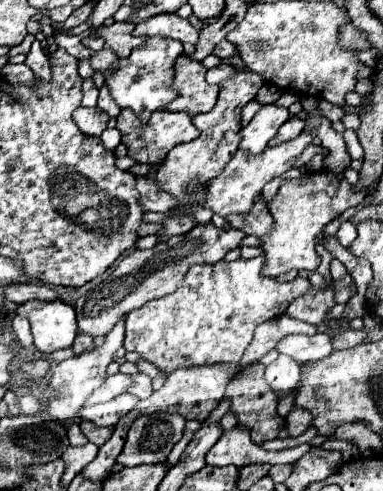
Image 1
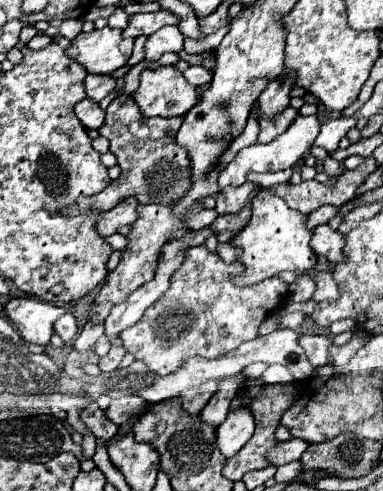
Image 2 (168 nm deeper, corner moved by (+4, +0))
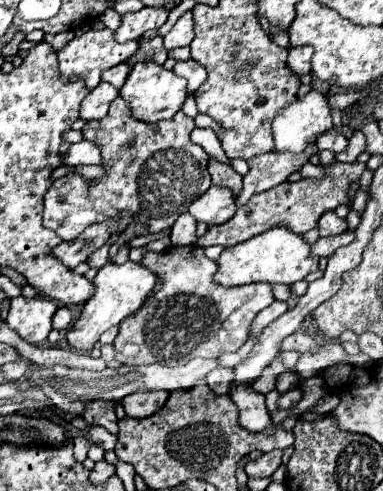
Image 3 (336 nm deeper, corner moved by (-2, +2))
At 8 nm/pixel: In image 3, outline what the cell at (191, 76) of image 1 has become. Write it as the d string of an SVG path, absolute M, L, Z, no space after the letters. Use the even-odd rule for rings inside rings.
M136 63L132 73L128 75L124 87L120 89L120 97L124 97L130 107L132 107L132 115L140 121L146 123L156 123L160 119L172 119L184 105L186 97L188 97L188 89L184 79L180 79L174 71L164 69L158 63Z

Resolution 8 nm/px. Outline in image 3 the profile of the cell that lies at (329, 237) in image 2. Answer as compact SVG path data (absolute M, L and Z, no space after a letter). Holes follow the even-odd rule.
M328 211L328 213L324 213L324 215L320 217L318 229L320 229L320 237L330 237L330 235L340 235L340 233L344 233L344 231L348 229L348 225L346 225L344 219L340 219L340 217L336 217L332 211Z

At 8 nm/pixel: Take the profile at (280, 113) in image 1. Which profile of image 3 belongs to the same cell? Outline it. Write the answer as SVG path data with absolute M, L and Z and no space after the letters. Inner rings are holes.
M296 47L288 53L288 69L296 75L308 75L310 73L310 59L312 59L312 47Z

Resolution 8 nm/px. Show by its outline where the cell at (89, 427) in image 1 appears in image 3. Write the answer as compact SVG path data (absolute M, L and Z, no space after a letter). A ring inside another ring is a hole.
M92 401L86 405L86 411L82 413L82 417L92 423L92 425L100 425L110 433L118 433L118 419L114 413L114 403L112 401Z

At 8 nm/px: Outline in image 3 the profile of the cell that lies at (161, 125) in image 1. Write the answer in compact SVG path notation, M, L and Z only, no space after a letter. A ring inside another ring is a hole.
M116 97L110 103L108 115L100 121L90 121L82 131L84 139L94 141L100 147L108 175L100 177L90 189L88 189L88 179L80 175L68 175L68 177L56 179L44 197L44 225L52 229L54 233L58 233L64 241L76 239L88 225L104 221L118 211L122 215L116 221L112 235L116 231L124 231L134 221L148 223L152 233L160 233L162 229L170 227L182 213L188 211L192 201L198 199L212 185L210 175L208 175L208 157L204 155L200 145L190 141L192 129L194 129L194 121L186 117L182 111L178 111L174 119L160 121L160 123L144 123L144 121L132 119L132 111L128 109L126 99Z

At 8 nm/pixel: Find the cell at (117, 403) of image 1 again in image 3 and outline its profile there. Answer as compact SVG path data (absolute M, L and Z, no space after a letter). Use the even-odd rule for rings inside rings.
M140 391L122 399L128 417L142 419L156 413L168 399L168 391Z

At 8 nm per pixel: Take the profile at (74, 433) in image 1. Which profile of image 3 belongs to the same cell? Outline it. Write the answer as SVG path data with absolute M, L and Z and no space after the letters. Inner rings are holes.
M76 437L76 439L74 439L74 457L76 457L80 463L86 459L88 447L90 447L90 441L88 441L86 437Z

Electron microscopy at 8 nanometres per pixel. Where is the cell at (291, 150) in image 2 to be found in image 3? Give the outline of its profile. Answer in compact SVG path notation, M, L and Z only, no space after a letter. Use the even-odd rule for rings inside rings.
M312 89L306 97L302 97L302 99L298 97L294 103L286 105L280 111L280 115L276 115L276 119L272 122L272 132L273 135L276 135L276 139L274 139L276 145L274 145L272 151L274 153L294 153L294 155L298 155L308 147L312 137L324 133L330 127L332 127L332 117L330 117L330 107L326 103L326 97L320 91Z

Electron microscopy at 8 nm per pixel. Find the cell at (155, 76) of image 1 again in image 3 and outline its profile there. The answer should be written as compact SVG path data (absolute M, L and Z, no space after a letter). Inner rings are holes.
M184 13L178 23L172 27L172 31L164 37L164 47L170 51L170 49L176 49L176 47L188 47L192 37L194 37L194 21L192 21L192 13Z

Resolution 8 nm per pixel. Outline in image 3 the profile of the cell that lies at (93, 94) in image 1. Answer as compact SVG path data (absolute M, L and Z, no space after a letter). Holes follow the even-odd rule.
M120 63L120 65L112 67L110 71L104 71L102 81L106 81L106 83L114 85L116 89L120 89L126 83L126 77L128 77L128 65L126 63Z

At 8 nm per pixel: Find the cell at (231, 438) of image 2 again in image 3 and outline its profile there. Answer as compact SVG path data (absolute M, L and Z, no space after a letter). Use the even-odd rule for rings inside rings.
M240 385L230 393L232 401L238 405L238 423L250 433L262 433L272 425L272 417L264 405L264 395L252 391L248 385Z

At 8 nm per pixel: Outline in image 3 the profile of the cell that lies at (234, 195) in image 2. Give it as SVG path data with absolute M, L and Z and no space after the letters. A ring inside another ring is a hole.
M210 159L208 171L210 171L213 185L228 187L228 189L234 193L234 197L240 195L242 175L238 175L230 165L224 165L224 163L218 163L218 161L212 161L212 159Z

